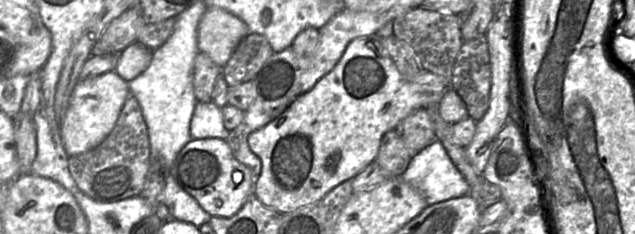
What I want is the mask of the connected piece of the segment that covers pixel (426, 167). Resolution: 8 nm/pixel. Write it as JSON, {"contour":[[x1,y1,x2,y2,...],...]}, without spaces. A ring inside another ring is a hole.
{"contour":[[439,140,413,156,402,179,424,196,428,206,468,195,470,191]]}

